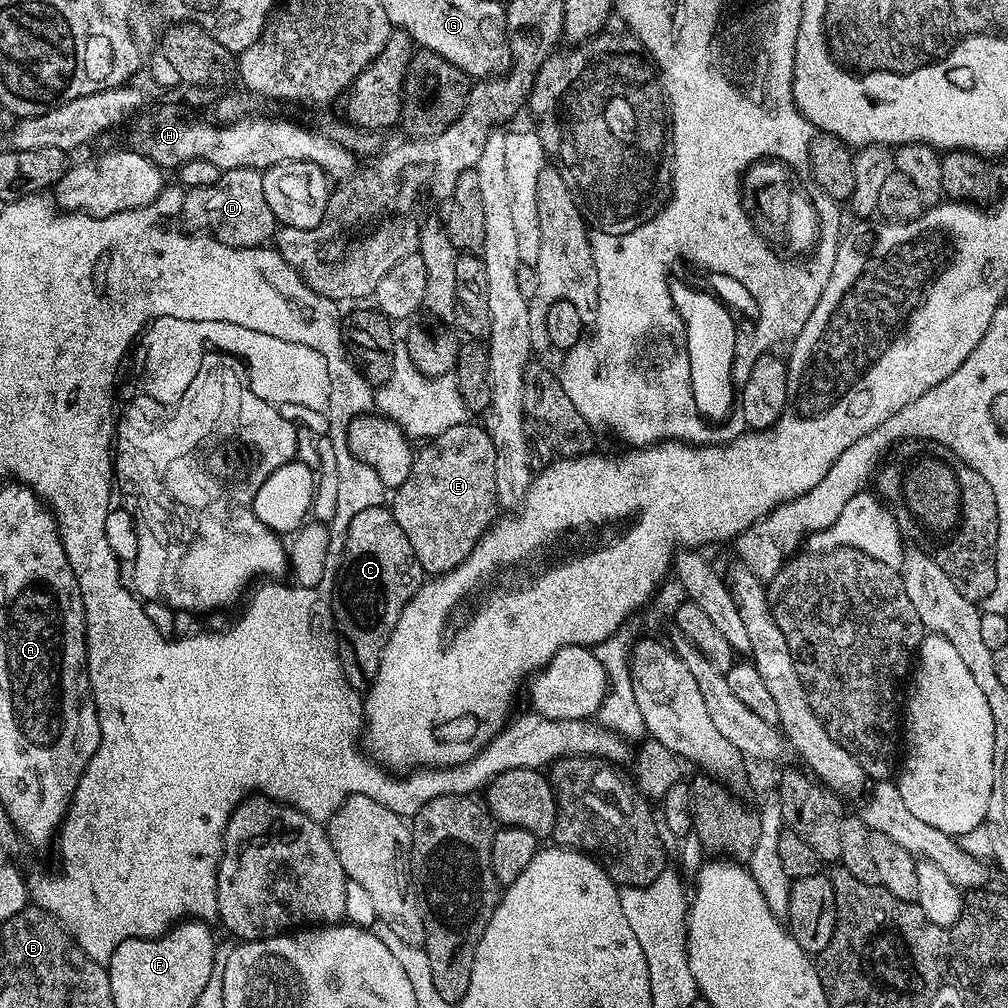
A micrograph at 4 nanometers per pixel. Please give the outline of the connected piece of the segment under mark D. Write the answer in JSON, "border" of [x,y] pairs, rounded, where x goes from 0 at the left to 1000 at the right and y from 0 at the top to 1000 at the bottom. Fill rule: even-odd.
{"border":[[[233,167],[219,171],[212,185],[186,188],[181,204],[182,225],[194,232],[210,234],[216,240],[233,246],[257,246],[265,243],[276,229],[276,219],[272,216],[272,208],[268,208],[268,203],[264,200],[264,192],[260,188],[261,176],[261,170],[256,167]]]}

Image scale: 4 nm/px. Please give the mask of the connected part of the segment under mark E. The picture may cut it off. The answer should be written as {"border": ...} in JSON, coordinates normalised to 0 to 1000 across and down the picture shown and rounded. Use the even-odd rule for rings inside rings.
{"border":[[[459,419],[426,436],[420,442],[422,444],[418,448],[416,445],[412,449],[403,478],[399,478],[399,482],[388,489],[387,503],[391,518],[399,522],[399,530],[403,530],[407,542],[411,542],[413,557],[426,572],[430,572],[453,563],[464,553],[466,546],[470,546],[470,542],[484,527],[493,511],[490,438],[486,438],[483,424],[476,422],[475,425],[472,421]]]}

